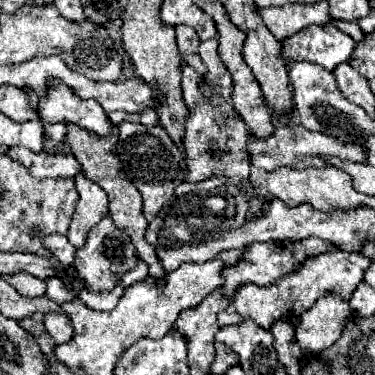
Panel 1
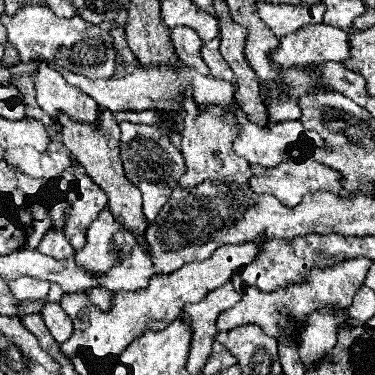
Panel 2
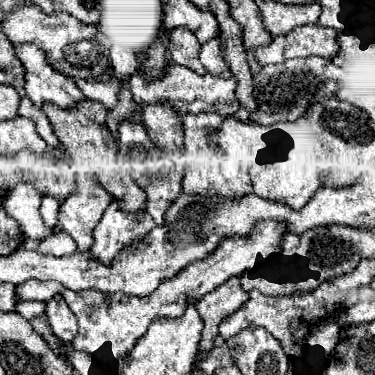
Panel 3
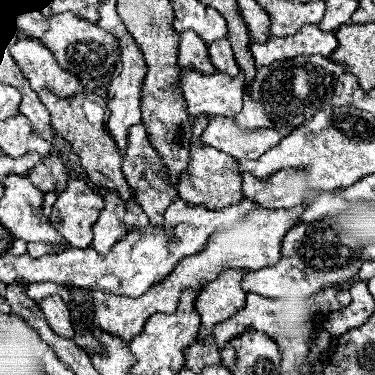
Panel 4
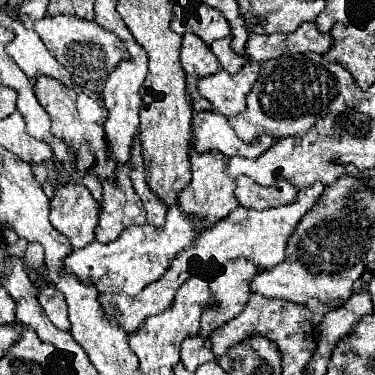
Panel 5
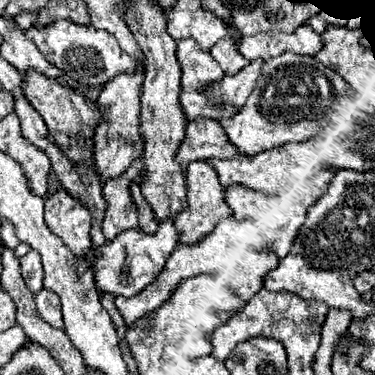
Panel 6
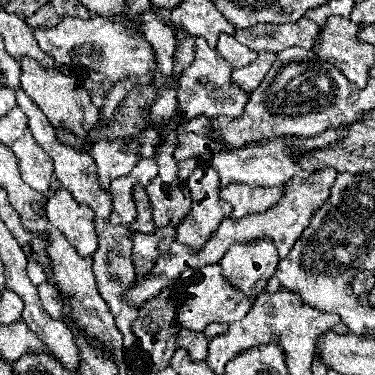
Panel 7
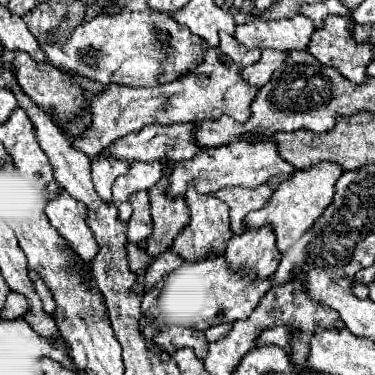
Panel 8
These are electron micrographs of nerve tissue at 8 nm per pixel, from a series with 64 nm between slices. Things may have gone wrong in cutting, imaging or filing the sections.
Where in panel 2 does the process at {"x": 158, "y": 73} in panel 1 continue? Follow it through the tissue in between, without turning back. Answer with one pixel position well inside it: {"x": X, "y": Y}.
{"x": 149, "y": 39}

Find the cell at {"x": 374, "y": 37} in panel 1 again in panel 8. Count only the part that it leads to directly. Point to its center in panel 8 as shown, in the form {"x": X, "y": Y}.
{"x": 334, "y": 47}

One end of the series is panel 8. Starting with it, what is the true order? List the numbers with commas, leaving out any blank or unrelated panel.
8, 7, 6, 5, 4, 3, 2, 1

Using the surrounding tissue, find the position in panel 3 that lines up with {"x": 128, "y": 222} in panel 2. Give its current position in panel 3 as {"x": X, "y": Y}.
{"x": 133, "y": 222}

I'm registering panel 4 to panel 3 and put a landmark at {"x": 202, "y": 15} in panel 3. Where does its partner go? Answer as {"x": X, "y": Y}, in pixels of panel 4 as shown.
{"x": 207, "y": 15}

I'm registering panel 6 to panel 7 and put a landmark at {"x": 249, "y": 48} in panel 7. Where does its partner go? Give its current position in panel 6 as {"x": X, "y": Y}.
{"x": 246, "y": 53}

